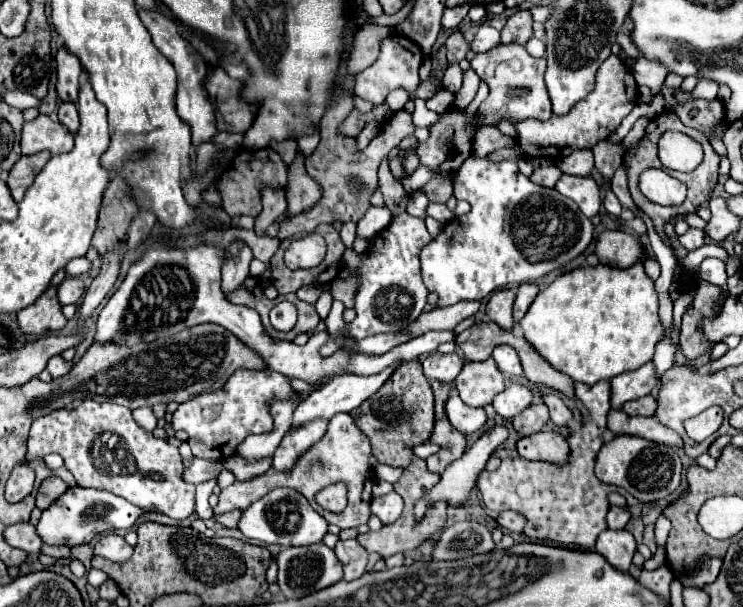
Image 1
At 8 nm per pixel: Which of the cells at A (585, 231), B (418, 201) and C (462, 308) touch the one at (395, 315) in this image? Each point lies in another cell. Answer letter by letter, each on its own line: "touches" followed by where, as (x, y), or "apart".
A: touches (420, 268)
B: touches (415, 215)
C: touches (414, 320)

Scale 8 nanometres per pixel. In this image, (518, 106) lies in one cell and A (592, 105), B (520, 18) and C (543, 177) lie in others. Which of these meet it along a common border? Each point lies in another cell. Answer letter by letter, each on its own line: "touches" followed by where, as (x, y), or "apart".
A: touches (533, 118)
B: touches (513, 42)
C: apart

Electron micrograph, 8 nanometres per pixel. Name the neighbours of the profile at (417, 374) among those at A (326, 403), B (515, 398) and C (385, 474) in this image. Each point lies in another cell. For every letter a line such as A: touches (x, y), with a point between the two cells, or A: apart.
A: touches (376, 392)
B: apart
C: touches (390, 465)

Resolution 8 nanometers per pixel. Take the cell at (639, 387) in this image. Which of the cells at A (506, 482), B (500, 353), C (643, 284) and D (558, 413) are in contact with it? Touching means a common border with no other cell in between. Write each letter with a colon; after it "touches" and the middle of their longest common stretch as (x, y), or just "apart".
A: touches (610, 394)
B: apart
C: touches (631, 369)
D: apart

